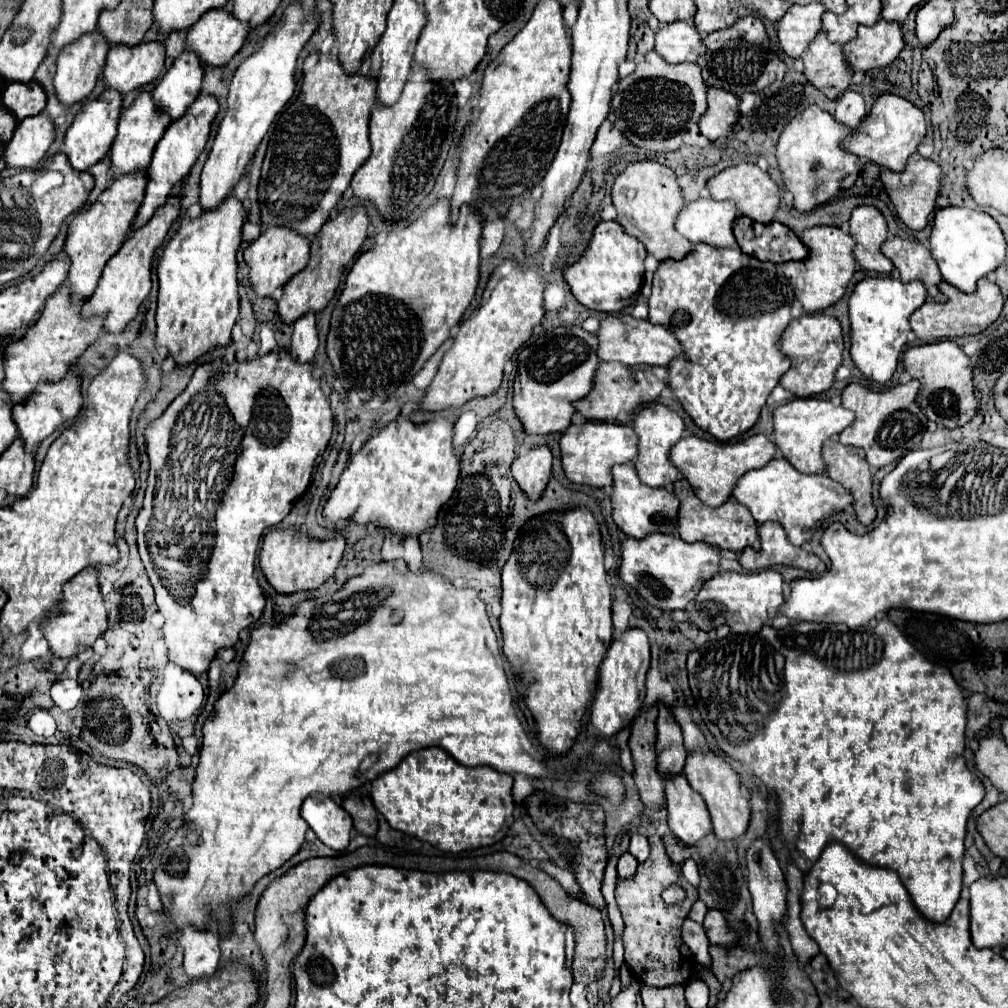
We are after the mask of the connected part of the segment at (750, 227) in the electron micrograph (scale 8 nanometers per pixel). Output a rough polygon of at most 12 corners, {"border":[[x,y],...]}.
{"border":[[744,216],[732,232],[762,262],[804,260],[808,248],[780,222]]}

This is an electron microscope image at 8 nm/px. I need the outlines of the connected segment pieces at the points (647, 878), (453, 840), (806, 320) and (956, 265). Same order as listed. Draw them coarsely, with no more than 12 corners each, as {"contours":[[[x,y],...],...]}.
{"contours":[[[638,866],[616,882],[624,960],[638,982],[686,984],[680,928],[698,890],[668,906],[678,874]],[[430,746],[372,782],[394,830],[462,852],[514,822],[512,776]],[[804,314],[780,338],[792,360],[780,384],[816,396],[842,364],[834,316]],[[938,208],[930,252],[962,292],[1006,258],[998,222]]]}

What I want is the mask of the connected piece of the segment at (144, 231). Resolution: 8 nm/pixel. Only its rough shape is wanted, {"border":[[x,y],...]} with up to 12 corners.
{"border":[[184,192],[134,230],[108,260],[84,316],[120,334],[148,298],[150,264]]}

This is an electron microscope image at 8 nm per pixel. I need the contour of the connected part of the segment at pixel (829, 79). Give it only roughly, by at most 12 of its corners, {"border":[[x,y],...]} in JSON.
{"border":[[824,32],[808,44],[804,76],[836,100],[852,72]]}

